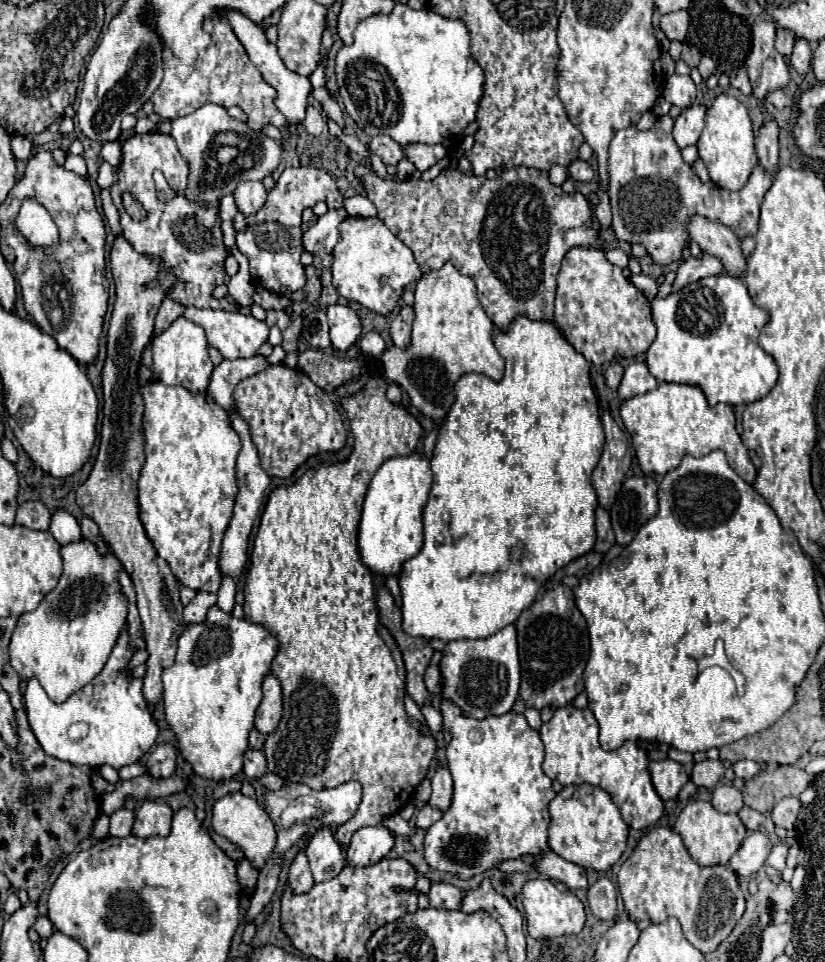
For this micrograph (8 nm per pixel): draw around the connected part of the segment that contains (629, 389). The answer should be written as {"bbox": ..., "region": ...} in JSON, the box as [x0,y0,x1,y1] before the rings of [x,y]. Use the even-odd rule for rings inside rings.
{"bbox":[618,363,658,399],"region":[[[632,363],[626,367],[622,383],[618,387],[620,399],[630,399],[634,395],[644,395],[658,387],[658,381],[650,375],[646,363]]]}

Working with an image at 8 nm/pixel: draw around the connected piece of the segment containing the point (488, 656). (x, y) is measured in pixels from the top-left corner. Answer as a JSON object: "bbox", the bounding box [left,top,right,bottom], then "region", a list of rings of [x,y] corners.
{"bbox":[440,625,520,721],"region":[[[508,625],[486,639],[462,639],[448,643],[440,659],[440,685],[440,697],[456,703],[464,717],[482,721],[490,715],[506,715],[518,699],[520,687],[520,661],[514,625]]]}

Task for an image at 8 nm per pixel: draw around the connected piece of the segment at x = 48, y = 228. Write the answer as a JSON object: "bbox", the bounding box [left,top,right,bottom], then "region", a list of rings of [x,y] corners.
{"bbox":[16,197,60,249],"region":[[[30,197],[22,201],[22,209],[16,217],[16,227],[28,241],[28,245],[36,249],[54,247],[60,239],[60,231],[54,217],[36,199]]]}

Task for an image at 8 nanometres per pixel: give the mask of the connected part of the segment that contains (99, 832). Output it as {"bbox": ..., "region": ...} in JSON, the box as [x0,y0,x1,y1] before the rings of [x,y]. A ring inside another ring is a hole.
{"bbox":[92,814,110,840],"region":[[[102,814],[99,817],[98,821],[96,822],[96,825],[94,826],[94,831],[92,833],[92,835],[96,839],[102,840],[109,835],[109,820],[110,817],[105,814]]]}

